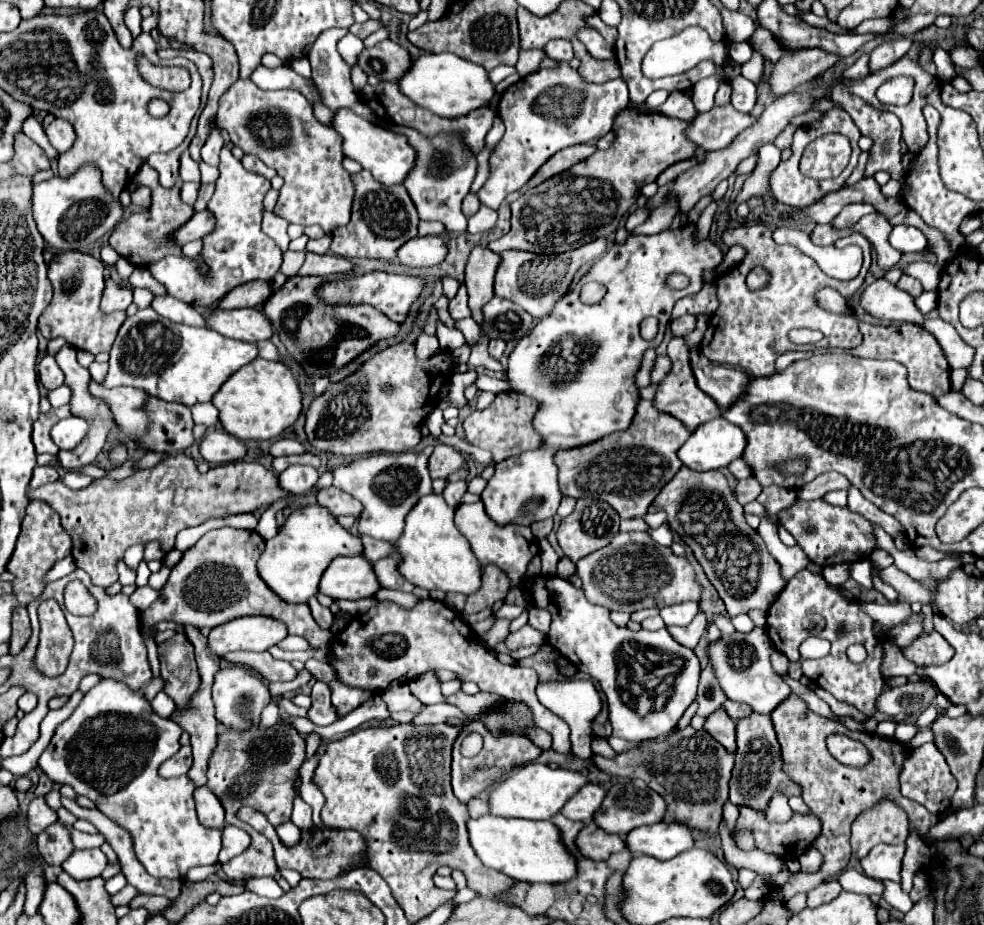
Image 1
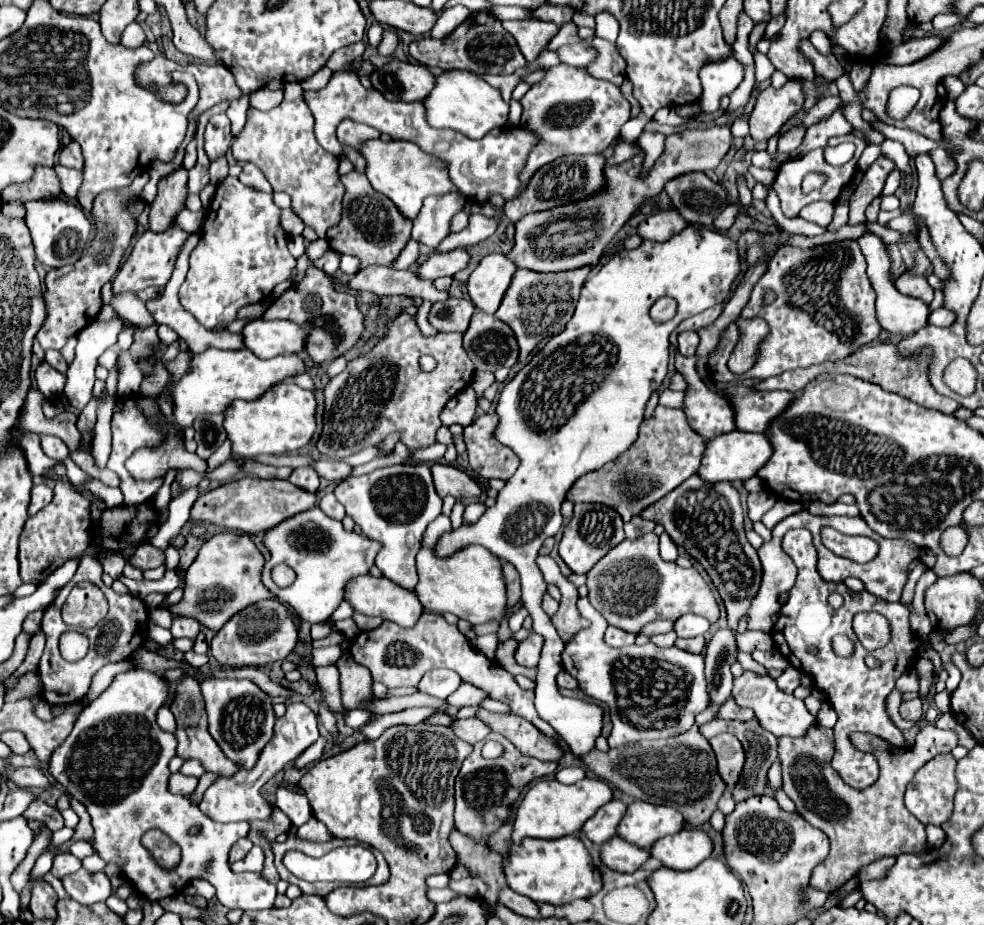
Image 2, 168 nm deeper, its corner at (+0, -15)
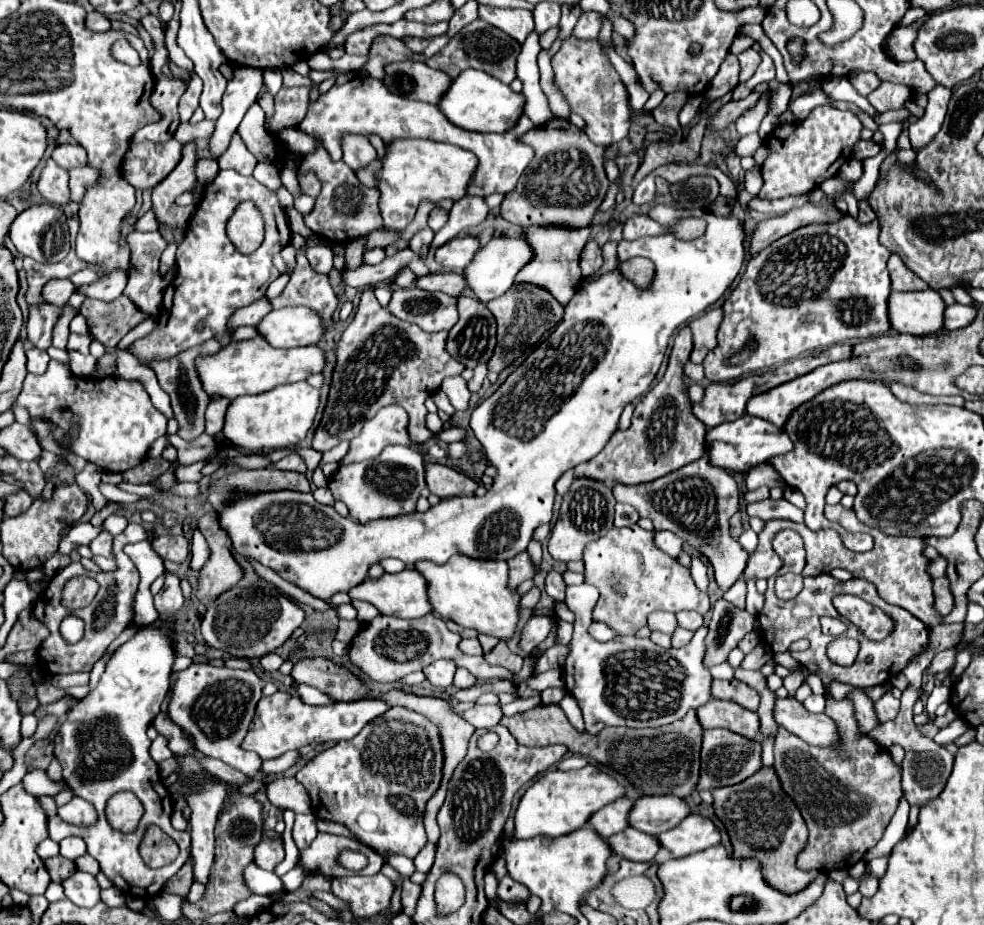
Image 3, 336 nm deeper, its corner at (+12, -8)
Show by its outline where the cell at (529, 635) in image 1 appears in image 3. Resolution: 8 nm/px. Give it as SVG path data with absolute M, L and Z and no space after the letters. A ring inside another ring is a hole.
M534 615L526 627L522 629L522 641L520 641L520 647L524 651L532 651L536 649L548 635L550 631L556 627L556 619L548 617L548 615Z

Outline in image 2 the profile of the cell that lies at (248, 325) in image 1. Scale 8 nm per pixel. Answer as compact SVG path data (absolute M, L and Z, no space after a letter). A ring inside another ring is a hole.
M252 320L242 330L244 346L260 358L298 354L304 346L304 330L288 320Z

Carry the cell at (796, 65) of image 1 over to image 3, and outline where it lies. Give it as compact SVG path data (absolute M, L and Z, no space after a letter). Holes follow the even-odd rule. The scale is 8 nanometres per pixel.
M764 93L756 107L748 109L744 115L740 115L740 117L736 119L736 129L738 129L740 137L744 137L744 135L748 135L748 133L756 133L756 131L758 131L758 127L760 127L760 123L762 123L762 119L764 119L764 115L768 113L766 99L768 99L768 97L766 97L766 93Z

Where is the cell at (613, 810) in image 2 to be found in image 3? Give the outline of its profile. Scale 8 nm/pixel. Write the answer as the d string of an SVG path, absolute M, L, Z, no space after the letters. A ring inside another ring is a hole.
M622 797L620 801L614 801L612 805L606 805L606 807L600 809L598 813L594 813L590 825L592 825L604 839L608 839L608 837L624 831L626 827L630 827L630 825L628 825L628 813L630 813L632 807L634 807L634 801Z

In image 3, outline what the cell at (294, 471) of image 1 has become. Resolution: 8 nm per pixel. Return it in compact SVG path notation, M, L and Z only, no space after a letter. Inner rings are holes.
M290 453L288 457L280 459L274 463L276 469L284 469L284 471L298 471L298 473L306 473L306 463L298 453Z

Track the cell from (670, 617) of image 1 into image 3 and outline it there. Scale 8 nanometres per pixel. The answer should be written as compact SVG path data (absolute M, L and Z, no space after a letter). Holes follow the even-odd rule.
M680 611L680 613L676 613L676 617L678 617L678 625L684 629L690 629L690 631L696 631L704 623L702 615L696 611Z

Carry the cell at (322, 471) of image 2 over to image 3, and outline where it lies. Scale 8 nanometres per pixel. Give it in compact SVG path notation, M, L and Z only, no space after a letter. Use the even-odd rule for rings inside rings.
M386 405L376 413L360 431L358 437L350 441L348 455L340 465L348 461L366 461L378 457L386 445L414 445L408 435L408 413L400 405Z

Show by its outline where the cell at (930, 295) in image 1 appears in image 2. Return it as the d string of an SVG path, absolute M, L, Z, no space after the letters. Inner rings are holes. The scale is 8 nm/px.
M938 308L928 314L928 320L934 326L948 326L948 324L952 324L954 316L952 316L952 312L946 312L946 308Z

